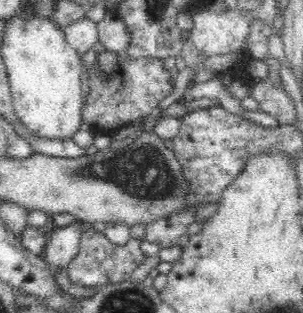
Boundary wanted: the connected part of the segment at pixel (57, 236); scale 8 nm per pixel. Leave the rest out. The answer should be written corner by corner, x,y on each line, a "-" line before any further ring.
75,221
64,227
49,228
47,230
48,242
46,256
43,260
55,273
65,270
72,260
78,255
82,240
81,223

